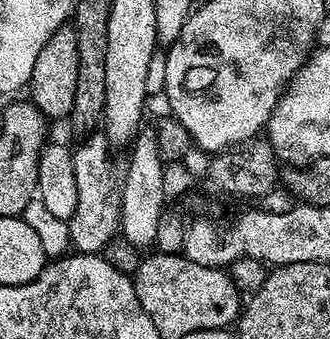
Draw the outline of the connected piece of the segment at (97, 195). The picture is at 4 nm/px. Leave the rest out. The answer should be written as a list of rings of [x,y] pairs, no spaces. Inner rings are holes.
[[[104,135],[86,137],[73,153],[75,184],[78,189],[78,203],[68,221],[70,245],[83,254],[100,253],[120,227],[119,180],[111,166],[111,148]]]

